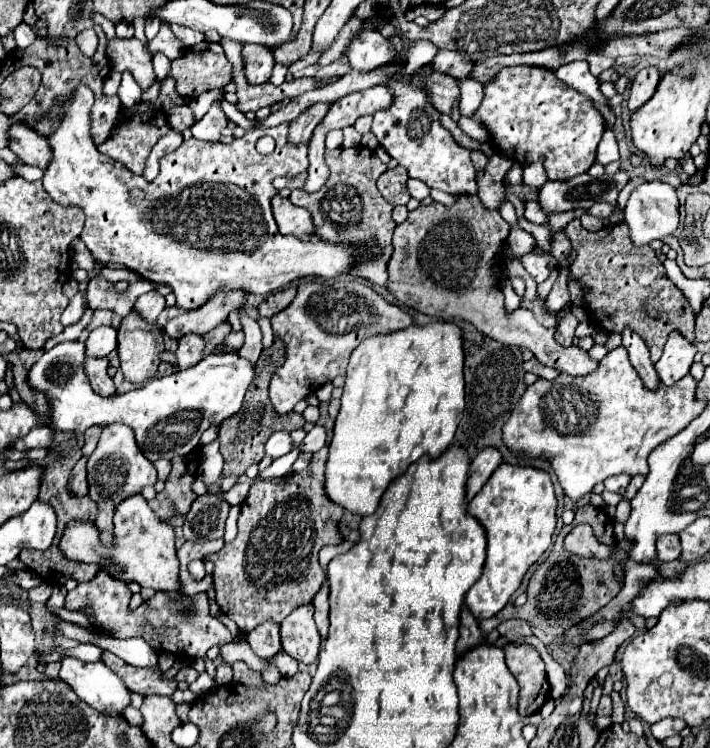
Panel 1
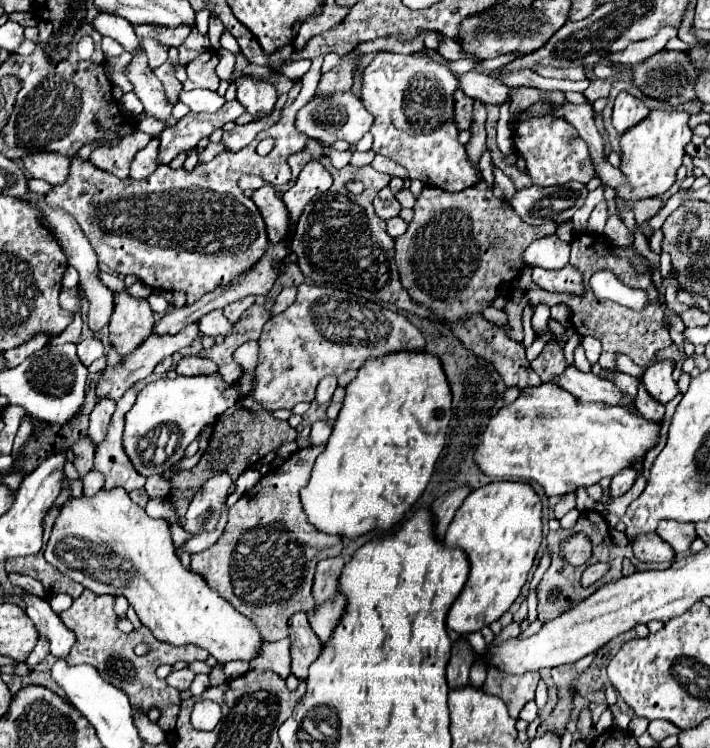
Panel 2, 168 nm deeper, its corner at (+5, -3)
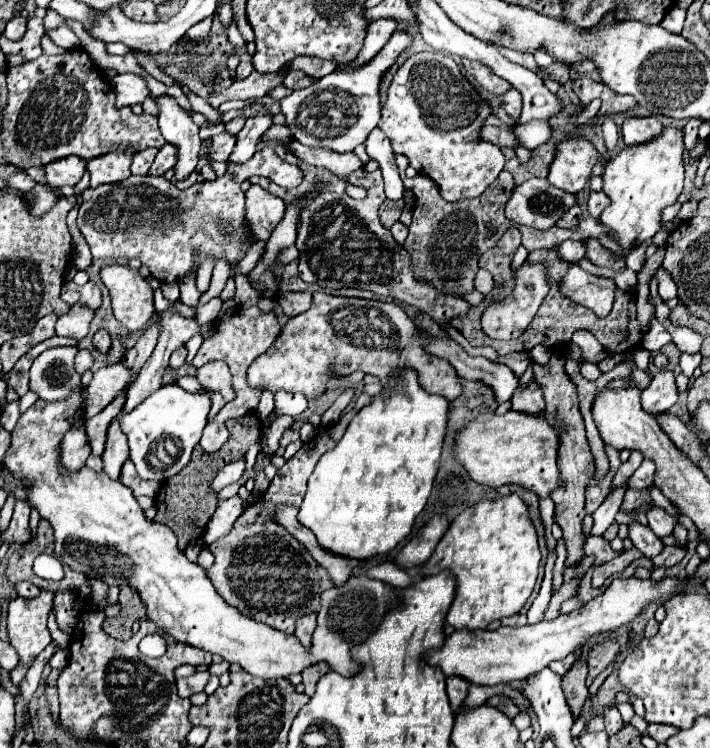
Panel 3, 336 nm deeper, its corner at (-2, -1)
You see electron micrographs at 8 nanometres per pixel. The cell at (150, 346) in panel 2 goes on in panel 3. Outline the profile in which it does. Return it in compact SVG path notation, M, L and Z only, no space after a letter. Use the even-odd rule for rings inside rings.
M109 364L99 368L93 374L91 384L87 386L87 404L85 404L85 418L99 414L119 392L125 392L131 380L131 370L123 364Z

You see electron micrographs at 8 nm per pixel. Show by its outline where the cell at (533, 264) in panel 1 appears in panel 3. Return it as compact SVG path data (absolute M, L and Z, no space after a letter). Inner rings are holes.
M569 264L569 270L559 280L559 290L573 302L591 308L597 316L607 316L613 306L615 282L585 272L579 264Z

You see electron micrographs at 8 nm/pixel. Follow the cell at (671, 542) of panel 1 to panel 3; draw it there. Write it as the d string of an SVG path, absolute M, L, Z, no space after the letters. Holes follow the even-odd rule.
M631 524L629 526L629 538L633 540L635 548L647 558L657 556L665 548L661 538L655 536L655 532L651 532L649 526L643 526L643 524Z

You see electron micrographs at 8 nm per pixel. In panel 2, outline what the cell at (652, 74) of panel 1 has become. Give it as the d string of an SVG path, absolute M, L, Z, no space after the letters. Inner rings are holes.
M622 92L618 94L614 102L614 112L612 112L612 126L618 130L618 134L624 134L638 122L642 122L648 116L648 110L642 100Z

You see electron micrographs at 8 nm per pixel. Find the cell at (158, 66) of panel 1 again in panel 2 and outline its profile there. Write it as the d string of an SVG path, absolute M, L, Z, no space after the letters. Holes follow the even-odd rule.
M146 38L146 40L142 40L142 48L144 48L146 56L148 56L148 66L150 66L152 70L156 70L156 68L158 68L160 64L164 64L166 58L168 58L168 48L166 48L164 44L160 44L158 40Z

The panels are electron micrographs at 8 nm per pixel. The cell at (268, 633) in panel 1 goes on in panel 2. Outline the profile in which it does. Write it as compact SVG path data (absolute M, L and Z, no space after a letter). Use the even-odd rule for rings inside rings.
M290 640L280 642L266 642L260 650L260 656L250 662L250 668L272 670L280 674L284 680L290 676Z

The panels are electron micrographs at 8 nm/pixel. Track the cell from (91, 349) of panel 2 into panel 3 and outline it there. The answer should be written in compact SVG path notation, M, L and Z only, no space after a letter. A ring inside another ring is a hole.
M81 348L81 350L77 352L77 356L75 356L75 368L77 368L77 372L83 374L87 368L91 368L91 364L93 364L93 354L91 354L91 350Z

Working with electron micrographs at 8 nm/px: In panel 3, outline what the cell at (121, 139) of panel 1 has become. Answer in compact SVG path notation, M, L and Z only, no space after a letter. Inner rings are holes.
M109 152L107 156L97 156L95 160L89 160L87 166L91 172L91 188L129 178L133 156L135 152Z

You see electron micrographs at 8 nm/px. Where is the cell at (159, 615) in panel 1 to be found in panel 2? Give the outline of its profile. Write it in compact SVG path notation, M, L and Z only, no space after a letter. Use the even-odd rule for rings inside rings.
M84 590L74 604L60 614L60 620L64 622L64 626L76 636L76 644L72 646L70 654L66 656L68 666L76 666L76 664L90 664L94 666L100 676L124 690L124 694L130 700L132 706L132 718L136 716L138 710L142 710L144 714L148 714L150 708L158 708L160 710L160 718L158 718L158 726L164 732L174 732L176 728L176 718L180 712L180 692L176 692L174 688L170 688L166 684L166 680L158 680L156 678L156 668L160 664L176 664L176 662L183 661L190 663L193 661L208 660L208 652L200 650L198 646L168 646L166 642L160 642L156 638L152 638L150 630L144 630L144 626L138 632L120 632L116 628L118 618L114 614L114 596L98 596L90 590ZM136 644L148 644L150 646L150 654L146 656L136 656L134 654L134 646Z

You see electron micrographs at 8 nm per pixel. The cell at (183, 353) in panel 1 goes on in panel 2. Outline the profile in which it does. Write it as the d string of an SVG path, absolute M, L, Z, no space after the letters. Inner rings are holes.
M186 356L178 362L176 372L180 376L210 376L210 374L218 374L218 366L208 358Z

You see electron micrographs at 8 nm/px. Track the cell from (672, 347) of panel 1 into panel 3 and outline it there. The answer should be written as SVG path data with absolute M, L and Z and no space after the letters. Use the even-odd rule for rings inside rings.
M659 370L651 378L651 384L643 390L641 404L649 414L661 414L667 412L677 402L677 398L679 390L675 384L675 374L671 370Z

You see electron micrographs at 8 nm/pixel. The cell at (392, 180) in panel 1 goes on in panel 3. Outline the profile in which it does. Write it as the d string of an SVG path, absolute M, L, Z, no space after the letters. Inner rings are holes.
M389 198L379 206L379 218L385 228L391 228L399 220L403 206L405 206L403 200L389 200Z

